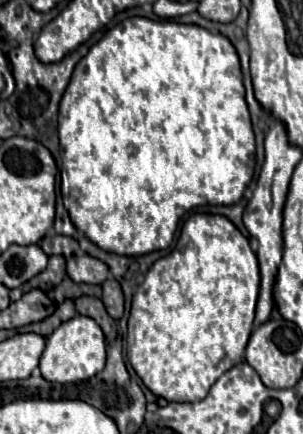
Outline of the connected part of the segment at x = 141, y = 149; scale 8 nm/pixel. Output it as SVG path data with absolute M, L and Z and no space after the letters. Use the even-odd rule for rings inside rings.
M143 16L125 18L115 28L105 32L105 36L91 46L87 56L83 56L71 76L71 82L63 94L59 105L57 133L61 146L62 165L60 167L60 192L63 204L67 209L73 224L85 232L85 236L97 244L99 248L125 254L125 256L141 256L153 250L167 248L173 240L177 222L181 216L203 204L237 204L253 178L255 168L255 136L251 128L249 110L245 104L245 88L243 74L239 64L239 54L235 46L223 34L213 34L197 24L179 24L171 20L151 20Z

